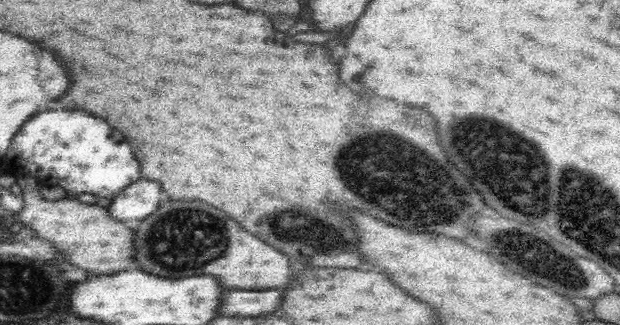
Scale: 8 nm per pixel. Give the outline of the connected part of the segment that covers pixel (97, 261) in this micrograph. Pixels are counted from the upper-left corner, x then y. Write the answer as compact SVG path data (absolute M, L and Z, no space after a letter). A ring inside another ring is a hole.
M24 190L24 201L17 222L18 227L25 225L30 228L38 240L49 242L63 260L76 268L82 268L88 275L114 274L116 270L124 272L128 266L134 264L134 260L132 260L133 224L114 220L104 207L82 203L75 196L53 201L40 196L40 192L36 192L36 190Z

